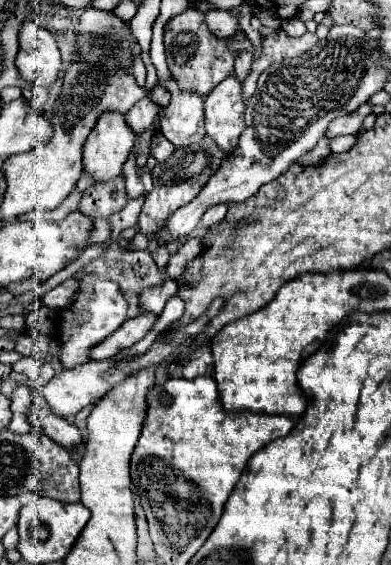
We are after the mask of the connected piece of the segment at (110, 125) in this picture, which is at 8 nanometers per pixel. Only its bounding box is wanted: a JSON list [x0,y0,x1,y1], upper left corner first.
[83,112,135,184]

